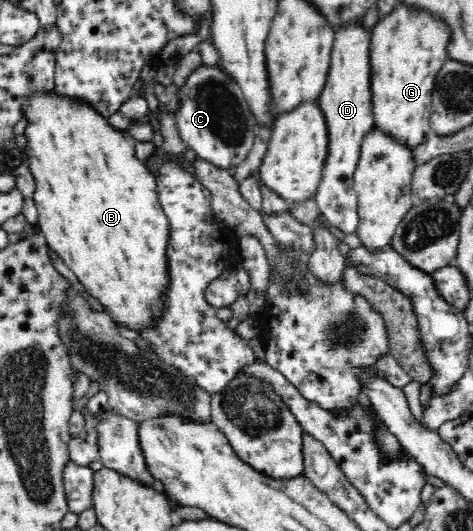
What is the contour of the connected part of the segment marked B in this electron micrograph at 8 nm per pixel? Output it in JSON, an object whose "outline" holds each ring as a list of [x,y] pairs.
{"outline":[[[36,89],[28,93],[19,110],[21,110],[21,118],[26,118],[26,130],[23,133],[26,144],[24,144],[24,150],[21,150],[21,155],[26,156],[26,164],[28,164],[32,180],[34,180],[34,194],[30,199],[37,208],[37,224],[44,239],[48,246],[62,258],[64,264],[74,272],[86,292],[98,300],[105,308],[105,312],[110,315],[116,324],[138,332],[142,327],[153,323],[161,313],[162,298],[166,294],[165,286],[167,285],[165,252],[168,234],[170,234],[170,224],[158,201],[156,178],[148,170],[145,162],[137,157],[135,151],[135,142],[137,140],[132,138],[127,130],[116,129],[116,127],[112,126],[108,121],[108,117],[102,115],[94,107],[94,103],[72,95],[60,95],[56,89],[46,91]]]}

